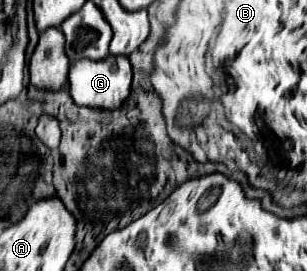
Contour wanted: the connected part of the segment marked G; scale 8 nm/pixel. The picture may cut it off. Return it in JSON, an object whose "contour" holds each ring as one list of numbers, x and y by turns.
{"contour":[[107,57,99,63,93,63,89,59,81,59,69,67,69,93,73,103,81,107,91,109,107,109,113,111,123,105,123,101,129,97,131,89,131,63,127,57]]}

